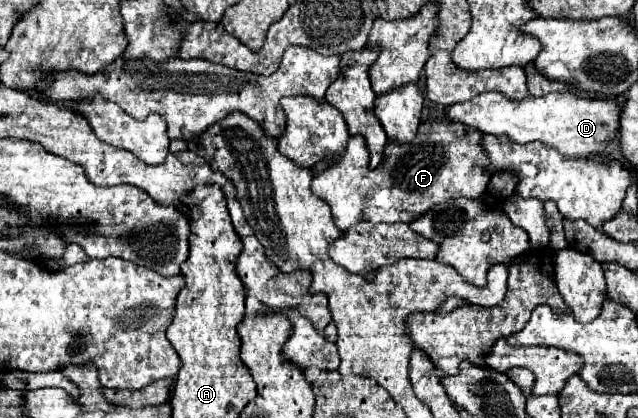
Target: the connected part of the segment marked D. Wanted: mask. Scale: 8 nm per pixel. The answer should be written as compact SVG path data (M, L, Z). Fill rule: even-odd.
M484 92L474 100L446 108L446 116L450 120L466 122L468 126L480 128L484 134L508 136L518 144L538 140L550 148L556 148L564 158L588 158L602 154L602 150L618 138L620 114L622 106L610 98L582 98L572 92L554 92L542 98L530 96L520 102L512 102L498 92Z

